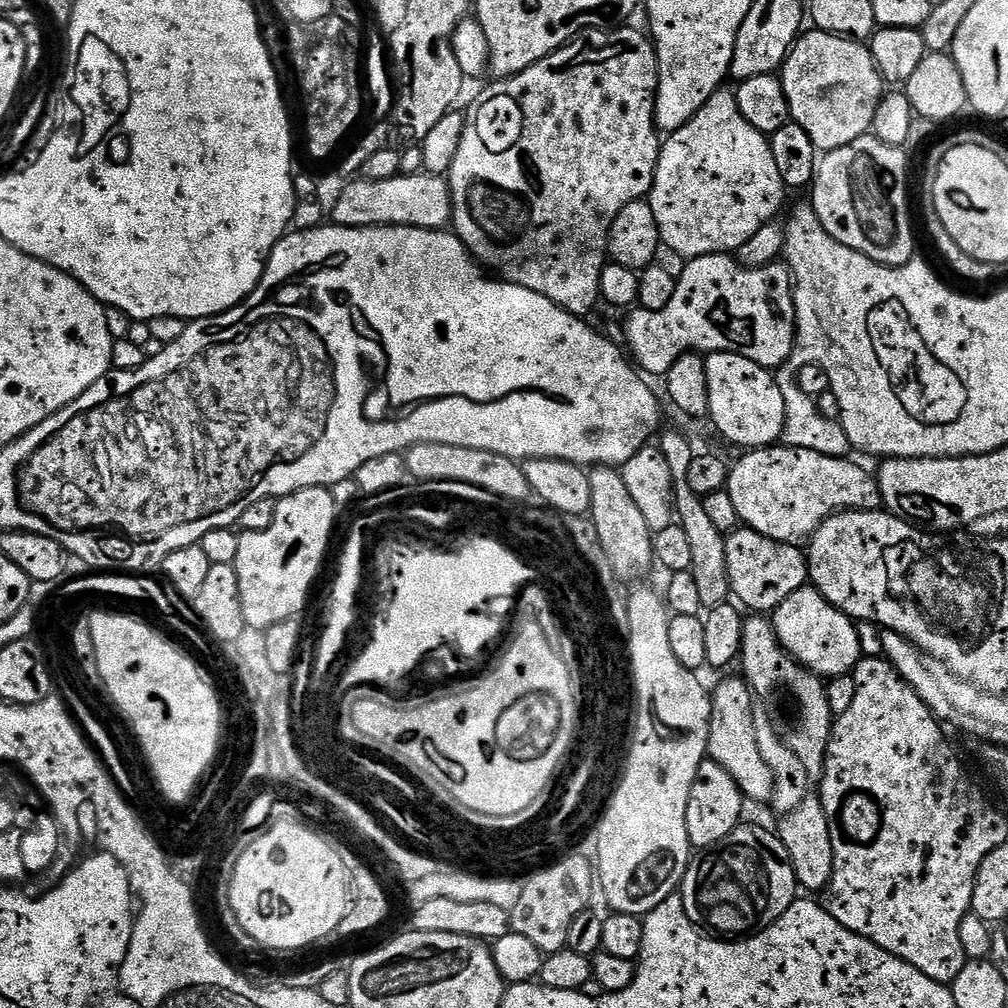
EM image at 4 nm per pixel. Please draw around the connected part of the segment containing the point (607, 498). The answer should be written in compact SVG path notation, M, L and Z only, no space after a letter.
M596 466L588 472L590 482L590 519L597 527L598 538L605 548L606 555L613 564L613 570L621 577L636 576L640 568L644 568L654 560L652 541L654 533L646 526L646 518L642 518L642 510L634 506L634 498L630 498L630 490L626 490L623 475L612 466Z

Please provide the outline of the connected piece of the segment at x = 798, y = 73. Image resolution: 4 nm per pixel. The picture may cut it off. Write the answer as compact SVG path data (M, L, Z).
M805 31L793 44L792 51L784 59L782 79L791 119L798 126L802 126L806 134L810 134L810 142L814 142L817 153L823 154L854 142L871 129L886 85L880 71L876 69L871 51L861 41L846 36L835 36L829 32L811 31Z

